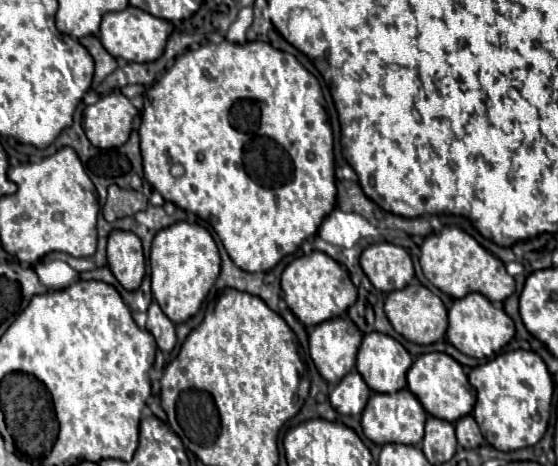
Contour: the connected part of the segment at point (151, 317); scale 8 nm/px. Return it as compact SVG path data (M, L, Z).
M153 300L149 310L147 310L147 330L155 336L157 346L163 352L171 352L175 348L175 324L163 314L159 304Z

